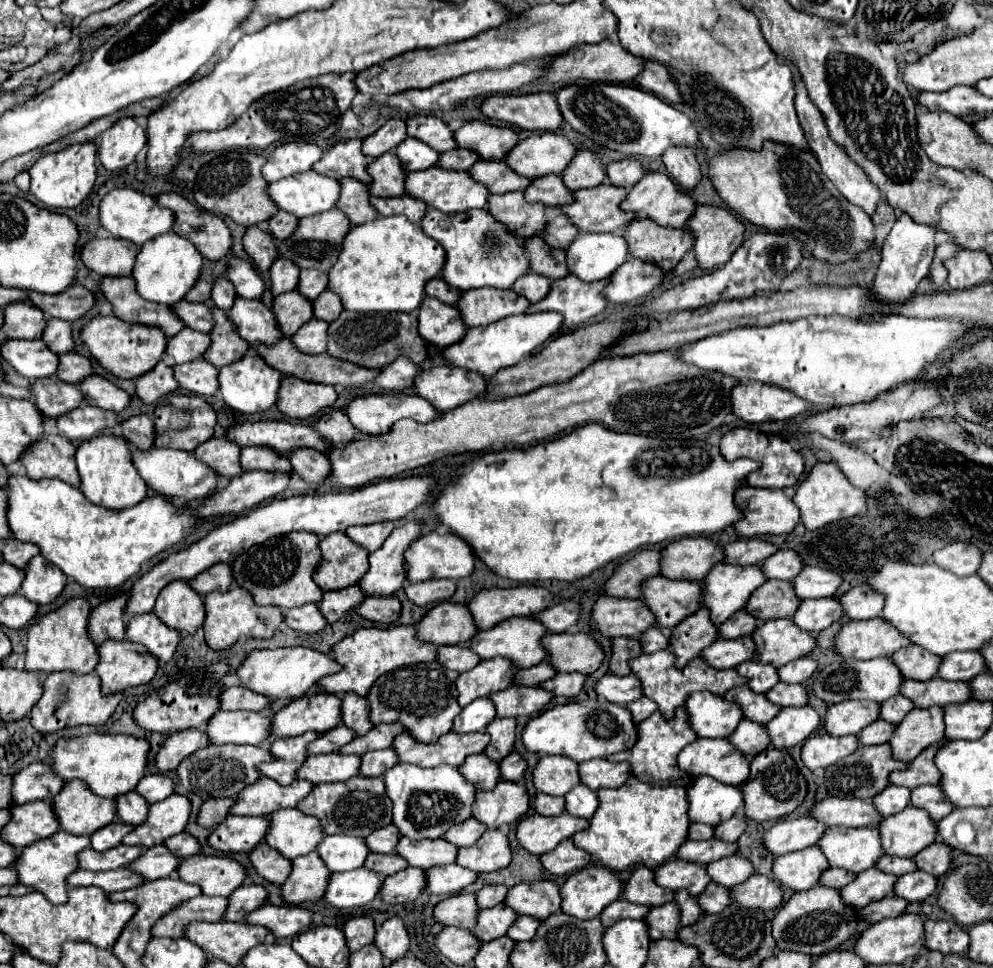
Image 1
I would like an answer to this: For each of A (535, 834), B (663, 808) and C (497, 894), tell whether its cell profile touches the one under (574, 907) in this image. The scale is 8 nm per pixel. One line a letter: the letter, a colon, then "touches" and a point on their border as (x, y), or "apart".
A: apart
B: touches (605, 866)
C: apart

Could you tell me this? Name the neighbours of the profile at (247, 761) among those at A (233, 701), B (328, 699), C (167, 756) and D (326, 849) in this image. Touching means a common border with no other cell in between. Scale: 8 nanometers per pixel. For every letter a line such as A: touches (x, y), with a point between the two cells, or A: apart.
A: apart
B: apart
C: touches (190, 756)
D: apart

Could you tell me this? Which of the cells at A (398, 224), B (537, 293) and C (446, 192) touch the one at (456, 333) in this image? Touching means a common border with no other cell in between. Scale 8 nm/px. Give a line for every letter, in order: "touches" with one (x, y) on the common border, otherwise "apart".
A: touches (422, 303)
B: apart
C: apart

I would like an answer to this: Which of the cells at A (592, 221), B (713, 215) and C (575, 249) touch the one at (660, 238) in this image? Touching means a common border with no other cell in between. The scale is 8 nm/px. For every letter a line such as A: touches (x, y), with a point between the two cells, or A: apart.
A: touches (630, 223)
B: touches (692, 235)
C: touches (627, 244)

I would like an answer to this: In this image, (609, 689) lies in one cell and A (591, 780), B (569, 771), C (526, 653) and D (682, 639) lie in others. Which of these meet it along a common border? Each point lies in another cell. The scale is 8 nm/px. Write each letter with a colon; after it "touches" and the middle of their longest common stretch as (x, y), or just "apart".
A: apart
B: apart
C: apart
D: apart

